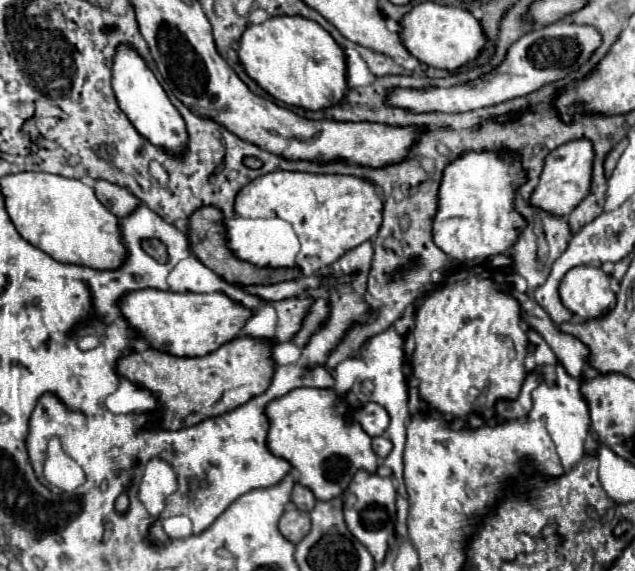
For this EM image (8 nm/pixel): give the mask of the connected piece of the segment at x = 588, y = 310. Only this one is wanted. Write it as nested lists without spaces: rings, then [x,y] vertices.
[[[574,266],[560,284],[562,304],[576,316],[590,320],[610,312],[616,294],[610,288],[610,276],[596,266]]]

